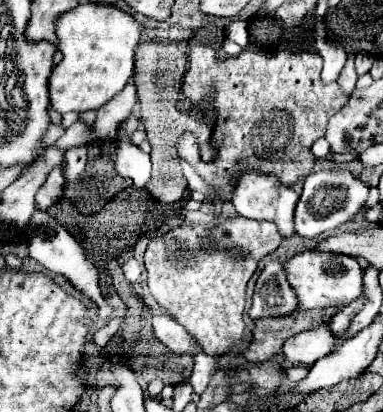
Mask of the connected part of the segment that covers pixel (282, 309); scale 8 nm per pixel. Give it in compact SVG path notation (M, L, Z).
M272 261L262 269L256 281L248 315L252 319L266 319L284 317L290 313L294 313L294 291L286 281L286 273L282 273L282 265L278 261Z

